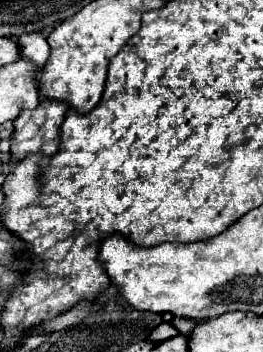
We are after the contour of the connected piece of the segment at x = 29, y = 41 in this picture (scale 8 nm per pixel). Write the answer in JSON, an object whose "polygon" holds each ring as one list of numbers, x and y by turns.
{"polygon":[[22,34,18,38,18,46,20,46,20,54,36,66,36,74,38,74,50,56,50,46,46,38,42,34]]}

